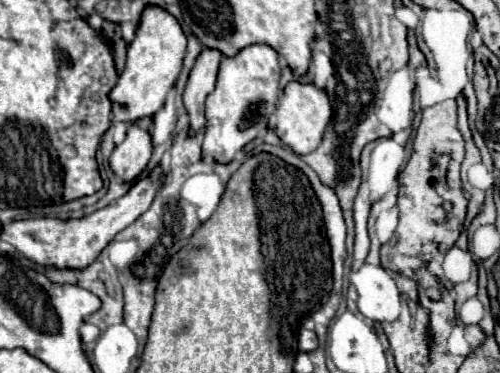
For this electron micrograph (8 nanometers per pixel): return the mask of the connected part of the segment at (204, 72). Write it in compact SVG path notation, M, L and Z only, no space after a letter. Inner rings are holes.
M203 49L203 53L197 57L197 63L189 75L185 93L183 93L183 105L189 115L189 135L199 133L199 129L205 125L205 99L215 89L217 69L223 55L215 49Z

